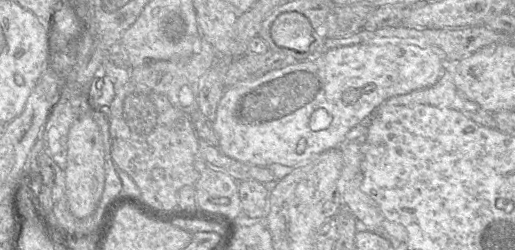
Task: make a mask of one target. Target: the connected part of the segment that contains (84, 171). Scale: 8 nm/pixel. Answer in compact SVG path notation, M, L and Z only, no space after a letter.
M81 115L70 127L65 178L66 196L71 214L77 219L88 218L95 212L105 185L102 135L98 124L90 115Z

